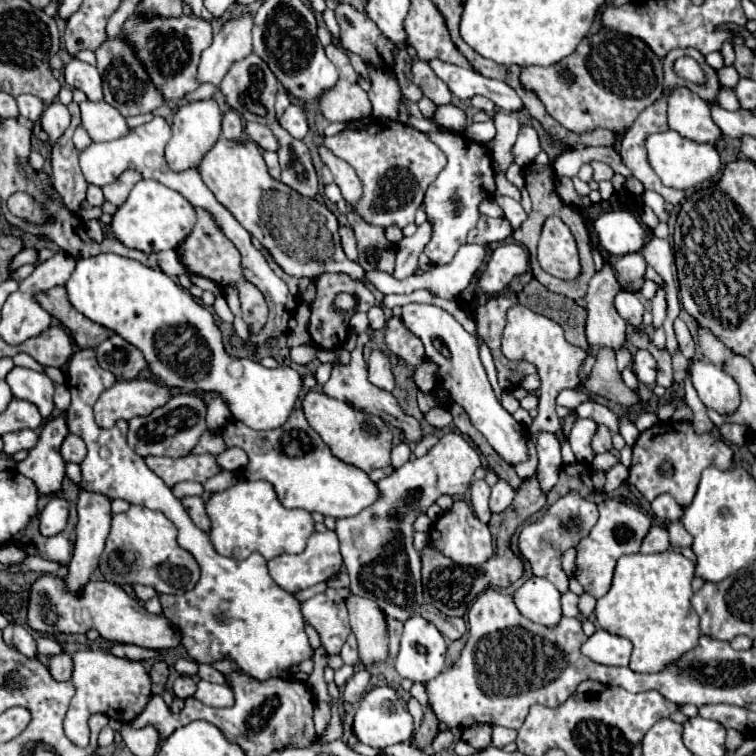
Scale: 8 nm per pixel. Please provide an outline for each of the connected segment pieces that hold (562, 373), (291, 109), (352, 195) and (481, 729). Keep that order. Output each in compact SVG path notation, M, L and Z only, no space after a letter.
M514 305L508 309L508 317L506 317L506 327L502 333L502 353L510 359L510 361L528 361L538 369L540 375L540 401L538 401L538 417L532 421L530 431L536 433L540 429L550 431L550 433L560 433L560 419L554 413L554 399L562 389L568 387L578 387L580 385L580 377L578 377L578 369L586 357L586 351L570 345L564 339L564 331L558 323L554 323L552 319L538 315L534 311L530 311L524 305Z
M298 103L288 105L288 109L286 109L284 115L280 117L280 123L284 125L284 129L286 129L294 139L304 139L304 135L308 133L306 111L304 111L304 107L298 105Z
M318 147L318 153L320 153L324 165L328 165L328 169L332 171L334 183L340 187L342 197L344 197L350 205L358 203L360 197L362 197L362 181L358 179L356 171L354 171L346 161L340 161L340 159L334 157L332 153L328 153L328 149L324 149L324 147Z
M474 723L462 731L462 741L474 749L484 749L492 741L492 727L484 723Z

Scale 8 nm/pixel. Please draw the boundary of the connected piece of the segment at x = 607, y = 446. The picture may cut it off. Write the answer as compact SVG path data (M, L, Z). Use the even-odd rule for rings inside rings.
M598 425L596 433L592 437L592 449L594 449L594 453L604 453L604 451L612 449L612 435L610 435L608 427Z

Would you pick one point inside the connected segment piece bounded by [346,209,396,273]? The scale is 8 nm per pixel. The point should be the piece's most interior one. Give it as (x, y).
(376, 252)

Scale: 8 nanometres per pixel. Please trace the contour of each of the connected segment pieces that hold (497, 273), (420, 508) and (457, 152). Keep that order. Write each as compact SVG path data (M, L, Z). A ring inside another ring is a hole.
M502 243L492 252L478 278L478 289L494 297L508 288L514 277L528 269L528 255L516 243Z
M448 433L444 435L428 455L420 459L412 459L400 469L396 469L386 479L378 481L378 499L360 511L354 517L348 519L336 519L336 535L340 539L340 553L350 577L350 593L368 597L378 603L378 607L388 615L396 617L400 621L406 621L408 617L414 617L422 605L422 577L420 577L420 553L414 549L414 521L418 515L424 515L426 509L436 503L440 495L464 495L466 489L472 483L474 471L480 467L480 457L470 447L470 443L460 433Z
M442 131L442 133L428 133L428 137L446 153L446 167L438 175L438 179L428 187L428 193L424 197L424 207L428 213L428 219L432 223L432 239L426 245L424 253L432 261L432 265L448 265L458 247L466 243L468 231L476 225L480 213L478 213L478 203L488 195L494 193L494 169L490 161L490 153L484 145L470 141L468 137L452 131Z

